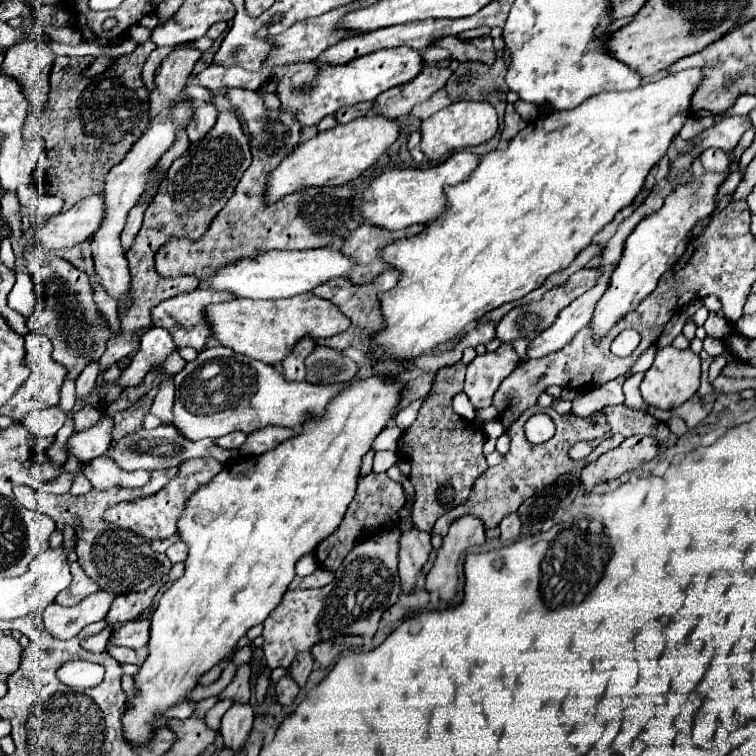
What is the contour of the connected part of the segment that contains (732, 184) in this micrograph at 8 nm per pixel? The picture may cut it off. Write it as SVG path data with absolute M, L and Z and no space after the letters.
M731 173L731 177L723 183L723 187L719 189L719 195L717 195L717 201L723 197L723 195L727 195L727 193L731 193L731 191L735 191L737 189L737 185L739 185L739 181L741 181L741 175L739 173Z

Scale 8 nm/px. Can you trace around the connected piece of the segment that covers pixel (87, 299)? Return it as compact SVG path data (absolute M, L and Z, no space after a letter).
M29 251L23 257L39 295L39 303L33 315L27 319L27 327L33 333L49 337L53 343L53 361L67 369L65 379L77 379L89 361L99 361L105 353L111 329L107 327L107 317L101 313L93 301L93 285L89 275L75 269L69 261L59 257L55 251Z

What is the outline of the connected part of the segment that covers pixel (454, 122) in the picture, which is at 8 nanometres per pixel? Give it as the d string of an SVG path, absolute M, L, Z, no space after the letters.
M459 101L459 103L453 103L445 109L437 111L435 115L431 115L429 119L425 119L421 123L421 143L419 143L419 147L429 159L439 159L453 149L479 145L479 143L491 139L497 133L497 125L499 125L497 113L489 103Z

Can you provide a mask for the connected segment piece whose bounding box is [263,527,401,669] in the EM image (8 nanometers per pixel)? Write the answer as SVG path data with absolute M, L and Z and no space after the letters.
M399 527L385 533L371 535L359 541L337 569L333 583L321 589L287 591L281 603L265 619L263 627L263 653L271 669L289 669L297 653L309 651L317 641L339 635L363 635L373 637L383 611L393 605L401 593L399 573L397 573L397 553L399 553Z

